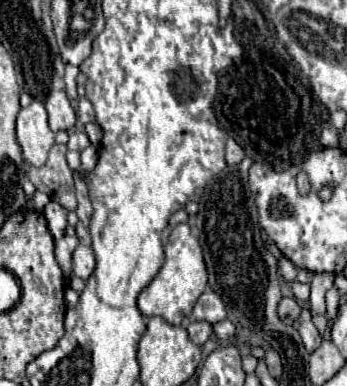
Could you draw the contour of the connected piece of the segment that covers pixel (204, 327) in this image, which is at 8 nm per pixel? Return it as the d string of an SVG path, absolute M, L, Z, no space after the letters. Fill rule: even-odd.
M192 321L188 325L188 335L196 345L204 345L212 335L212 325L206 321Z

